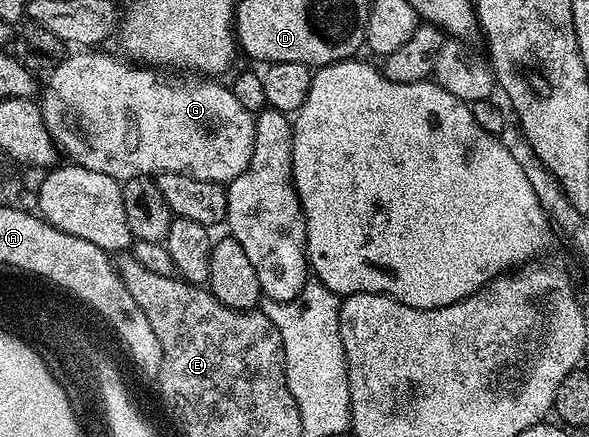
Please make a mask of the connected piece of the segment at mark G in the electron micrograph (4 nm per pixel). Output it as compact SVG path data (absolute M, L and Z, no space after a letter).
M77 50L74 56L66 55L48 73L46 80L49 81L46 84L44 81L39 96L49 136L64 155L65 152L69 155L66 157L72 163L122 182L136 176L174 172L203 182L228 185L230 180L239 178L239 174L247 170L255 146L255 116L239 104L232 87L225 85L224 88L213 78L170 74L101 51L105 50Z

